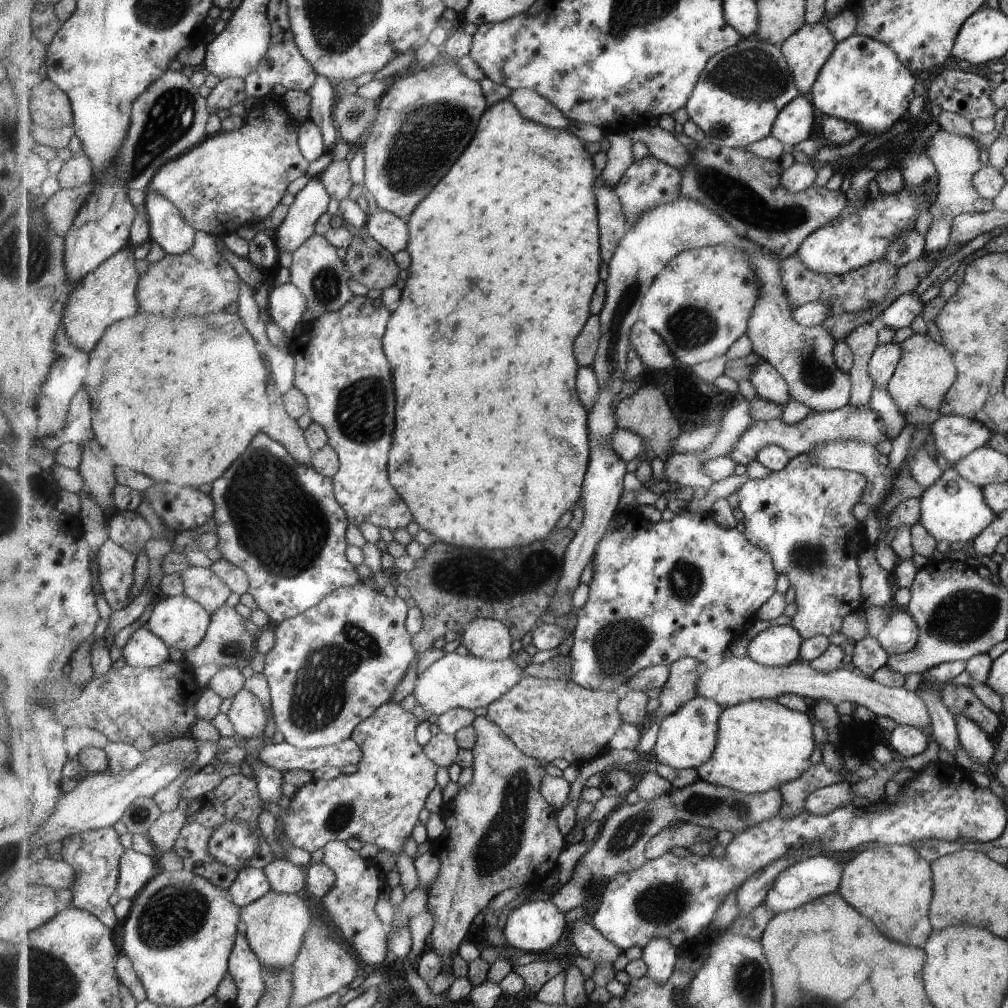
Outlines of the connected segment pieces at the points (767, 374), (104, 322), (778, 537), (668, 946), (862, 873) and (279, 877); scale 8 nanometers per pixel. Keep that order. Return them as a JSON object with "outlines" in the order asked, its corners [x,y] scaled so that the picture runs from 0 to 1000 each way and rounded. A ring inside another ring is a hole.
{"outlines":[[[[753,352],[753,359],[749,361],[744,378],[751,392],[758,397],[779,404],[786,399],[783,381],[777,377],[773,367],[761,355]]],[[[128,242],[74,283],[64,306],[63,320],[66,333],[82,345],[82,349],[92,349],[112,321],[139,310],[138,280],[141,273],[134,266],[134,247],[132,242]]],[[[795,450],[787,452],[785,459],[777,466],[767,467],[759,475],[745,475],[731,486],[732,502],[739,513],[739,532],[745,540],[755,542],[767,552],[769,565],[773,570],[781,569],[790,585],[792,606],[786,613],[785,620],[796,629],[797,634],[832,628],[836,611],[856,601],[855,588],[852,587],[850,552],[854,544],[862,540],[858,538],[854,526],[850,526],[849,515],[842,510],[842,506],[846,504],[846,500],[851,499],[858,481],[858,474],[854,470],[814,464],[807,460],[801,450]]],[[[649,931],[638,942],[637,951],[644,958],[642,967],[646,968],[654,976],[662,976],[666,971],[670,958],[672,958],[672,939],[666,937],[664,931]]],[[[873,838],[853,845],[834,861],[829,885],[848,903],[872,917],[876,929],[894,937],[914,940],[922,929],[920,901],[924,891],[922,857],[907,841],[896,838]]],[[[273,853],[265,859],[264,867],[270,883],[285,887],[302,887],[305,877],[305,862],[285,853]]]]}

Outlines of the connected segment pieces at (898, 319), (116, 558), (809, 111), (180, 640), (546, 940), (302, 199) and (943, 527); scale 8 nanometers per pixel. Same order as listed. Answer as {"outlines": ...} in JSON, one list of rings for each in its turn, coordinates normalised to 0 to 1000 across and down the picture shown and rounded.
{"outlines":[[[[896,292],[869,314],[868,321],[886,328],[893,327],[902,323],[908,313],[914,313],[916,304],[910,292]]],[[[108,534],[95,549],[94,556],[98,587],[111,606],[125,603],[131,597],[130,583],[134,575],[136,550]]],[[[799,95],[789,97],[773,113],[765,135],[769,135],[773,141],[783,144],[785,147],[803,138],[811,123],[811,111],[806,101]]],[[[182,590],[162,593],[151,600],[152,603],[145,620],[154,631],[158,631],[158,634],[166,639],[167,643],[185,649],[201,637],[208,623],[210,611],[203,605],[200,598]]],[[[531,889],[506,905],[500,927],[504,936],[520,944],[538,945],[547,942],[563,923],[564,911],[553,901],[545,890]]],[[[316,173],[308,177],[305,184],[294,192],[287,214],[273,230],[278,249],[291,252],[313,232],[314,220],[326,208],[328,197],[320,175]]],[[[944,463],[935,468],[924,482],[918,484],[911,495],[911,502],[913,508],[909,518],[914,520],[930,539],[941,538],[943,541],[945,538],[949,540],[965,537],[987,514],[979,501],[978,493],[975,492],[975,484],[957,476],[954,470]]]]}

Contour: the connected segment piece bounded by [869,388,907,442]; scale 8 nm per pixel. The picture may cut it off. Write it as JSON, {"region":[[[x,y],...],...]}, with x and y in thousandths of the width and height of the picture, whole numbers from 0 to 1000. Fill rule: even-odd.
{"region":[[[865,385],[864,395],[862,395],[862,406],[870,413],[870,417],[876,421],[874,431],[880,433],[879,437],[882,437],[882,438],[888,437],[900,422],[896,411],[894,411],[894,407],[892,407],[892,403],[880,391],[879,386]]]}

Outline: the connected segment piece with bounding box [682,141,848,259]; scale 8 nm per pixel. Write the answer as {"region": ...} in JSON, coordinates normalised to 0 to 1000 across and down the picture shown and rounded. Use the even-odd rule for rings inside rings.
{"region":[[[700,140],[697,143],[701,148],[686,148],[688,159],[677,171],[677,190],[697,200],[707,210],[713,210],[731,230],[763,246],[775,257],[790,253],[805,232],[822,222],[822,218],[831,218],[839,208],[841,200],[835,188],[824,189],[818,185],[806,186],[787,192],[775,183],[778,162],[757,159],[739,146],[708,148]]]}

